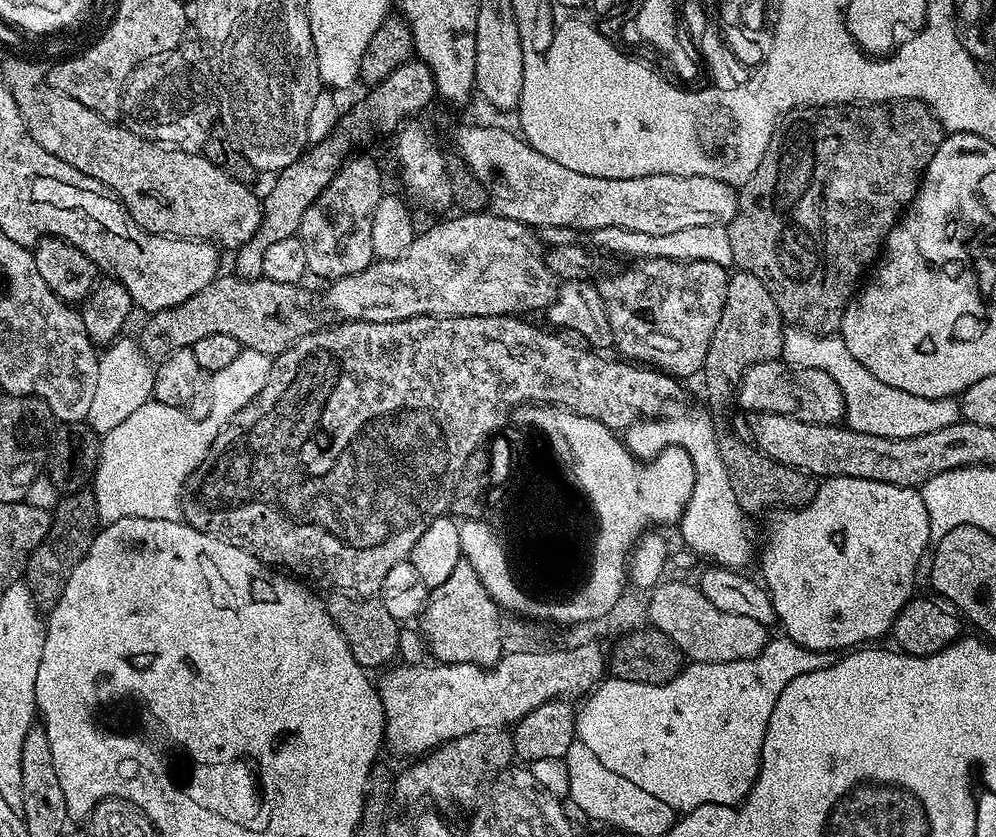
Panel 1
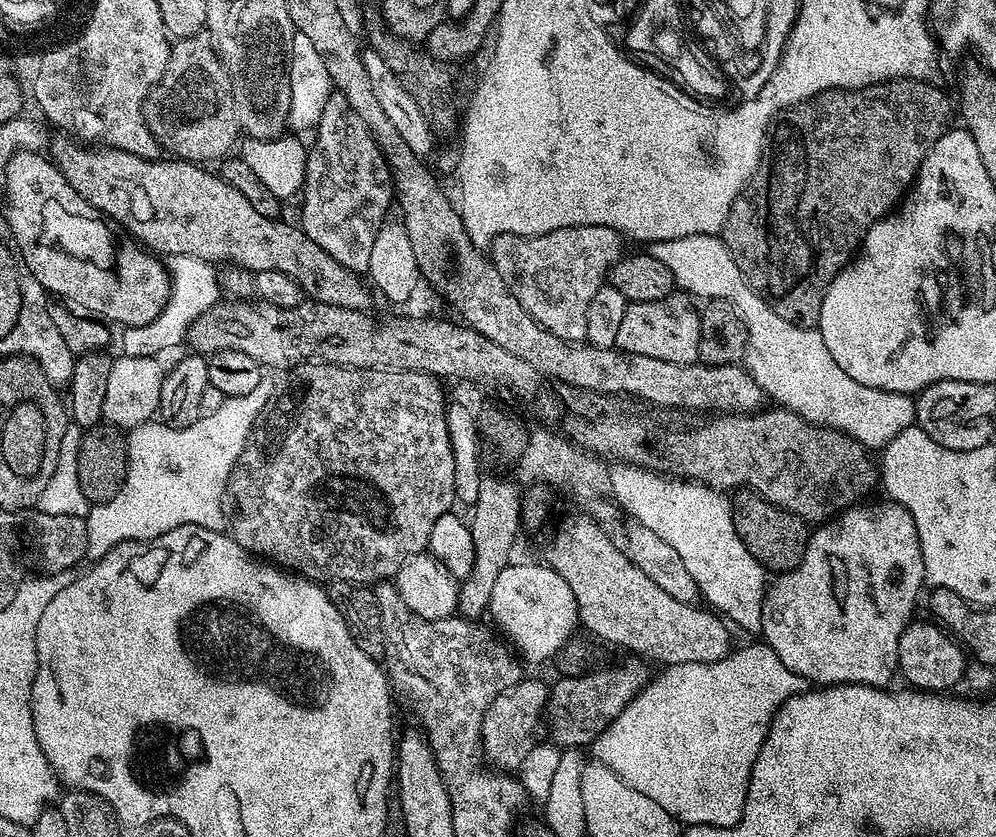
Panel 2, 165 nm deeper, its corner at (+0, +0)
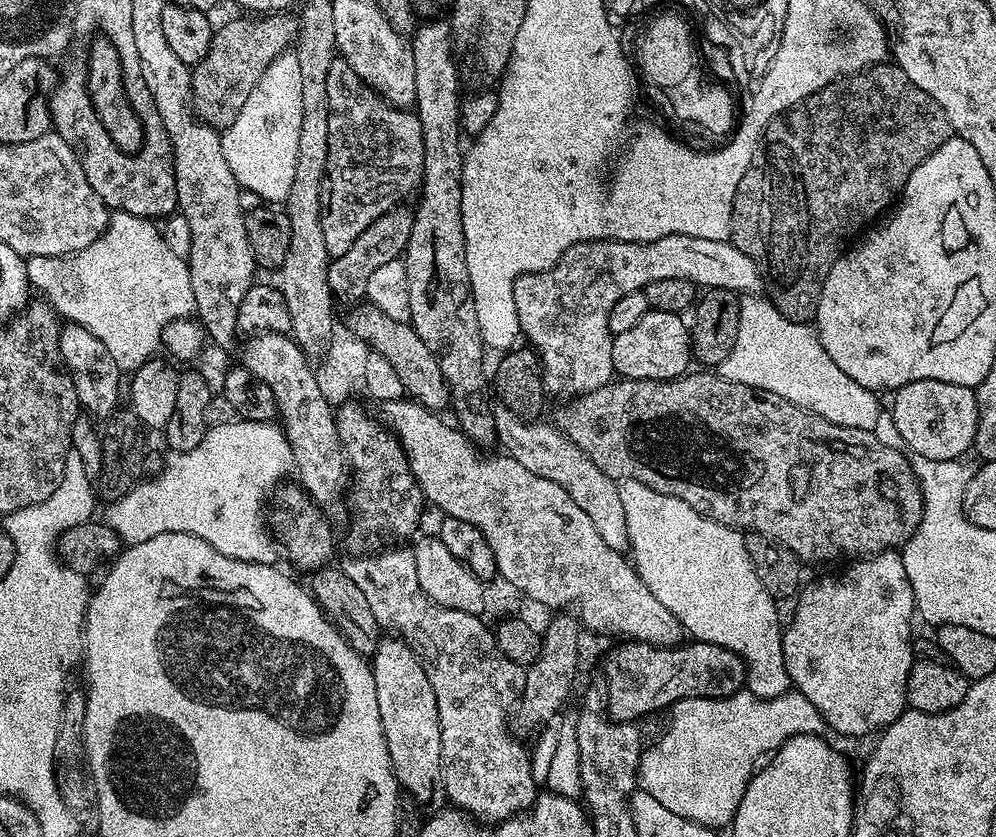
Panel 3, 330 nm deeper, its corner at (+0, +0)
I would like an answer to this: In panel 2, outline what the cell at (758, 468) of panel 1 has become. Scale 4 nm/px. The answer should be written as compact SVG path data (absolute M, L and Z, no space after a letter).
M740 490L735 496L736 500L731 501L732 529L738 534L740 544L746 546L750 554L754 554L757 565L772 574L789 572L798 567L806 554L810 535L809 521L793 512L785 512L757 492Z

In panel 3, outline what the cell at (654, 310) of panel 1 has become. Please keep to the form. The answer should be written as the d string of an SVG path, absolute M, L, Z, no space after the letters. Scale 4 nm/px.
M649 310L646 314L642 314L642 319L638 321L630 330L625 330L623 334L618 334L612 338L612 370L617 377L625 380L676 380L679 376L685 375L689 371L688 363L693 363L694 357L692 355L692 334L689 325L684 324L685 317L681 313L664 313L659 311Z

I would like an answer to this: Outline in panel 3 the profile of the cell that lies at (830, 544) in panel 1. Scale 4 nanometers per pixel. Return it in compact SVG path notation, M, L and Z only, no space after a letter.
M899 551L879 552L871 558L849 563L845 568L848 568L845 572L828 576L799 593L800 605L782 632L784 665L792 679L792 688L814 702L829 729L844 736L880 734L891 729L888 727L906 712L908 675L914 663L911 640L916 603L910 578L906 576L904 557Z

